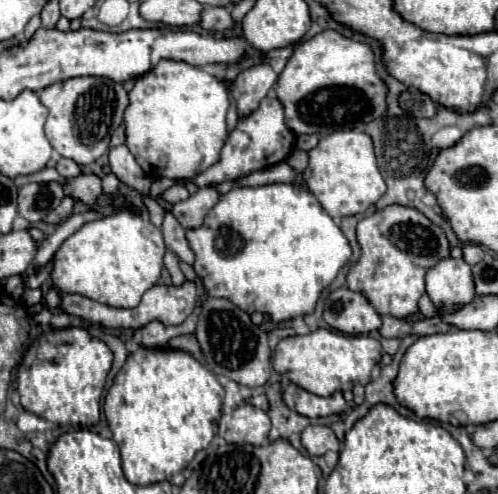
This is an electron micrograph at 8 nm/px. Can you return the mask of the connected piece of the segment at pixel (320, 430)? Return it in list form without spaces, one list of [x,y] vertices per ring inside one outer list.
[[[308,426],[302,432],[302,444],[310,456],[322,456],[328,450],[340,450],[340,442],[328,426]]]

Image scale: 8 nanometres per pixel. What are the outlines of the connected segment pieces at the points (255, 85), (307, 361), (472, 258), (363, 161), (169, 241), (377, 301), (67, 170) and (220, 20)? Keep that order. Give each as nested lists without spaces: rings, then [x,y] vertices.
[[[264,62],[262,66],[252,66],[242,70],[230,88],[230,94],[234,96],[238,106],[238,114],[246,116],[252,110],[256,110],[260,100],[276,84],[276,80],[278,74],[270,68],[268,62]]]
[[[320,328],[306,336],[280,340],[274,352],[274,368],[316,396],[332,396],[336,390],[350,390],[356,384],[366,386],[374,366],[380,362],[380,348],[380,342],[370,336],[348,336]]]
[[[464,244],[464,246],[462,246],[462,256],[464,256],[464,260],[472,266],[472,264],[476,264],[476,262],[482,260],[482,250],[480,250],[480,246],[476,246],[476,244]]]
[[[338,130],[322,138],[320,144],[310,150],[310,164],[304,170],[304,180],[330,216],[362,214],[386,192],[386,182],[376,166],[374,144],[370,136],[360,130]]]
[[[168,212],[168,214],[164,216],[164,222],[162,222],[162,234],[164,234],[166,248],[172,250],[182,262],[192,264],[192,262],[194,262],[194,254],[192,254],[192,250],[188,248],[188,242],[186,242],[184,232],[186,232],[186,230],[182,228],[182,224]]]
[[[392,204],[362,218],[356,226],[356,236],[362,252],[346,276],[348,288],[366,296],[380,316],[408,318],[414,314],[418,310],[418,300],[424,294],[426,270],[450,254],[450,244],[440,226],[416,208]]]
[[[60,158],[58,164],[56,164],[56,170],[64,176],[64,178],[72,178],[72,176],[78,176],[80,174],[80,166],[70,160],[70,158]]]
[[[206,6],[202,12],[200,26],[204,30],[210,30],[210,32],[224,32],[224,30],[230,30],[234,26],[234,20],[232,20],[232,14],[228,12],[228,8]]]

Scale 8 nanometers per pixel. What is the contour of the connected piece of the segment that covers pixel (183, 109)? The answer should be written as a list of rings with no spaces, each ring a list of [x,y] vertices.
[[[160,60],[156,68],[136,78],[136,84],[130,90],[130,104],[124,112],[126,146],[148,176],[192,180],[196,174],[204,172],[206,168],[218,162],[220,150],[228,136],[228,128],[226,128],[228,104],[230,104],[228,90],[220,78],[186,62]]]

